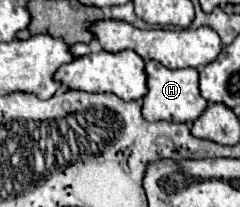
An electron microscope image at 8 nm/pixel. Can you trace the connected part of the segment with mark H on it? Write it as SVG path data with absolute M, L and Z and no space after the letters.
M157 61L145 63L147 73L147 93L143 97L141 115L145 121L173 121L173 123L193 123L207 101L199 93L199 75L195 69L167 69Z

